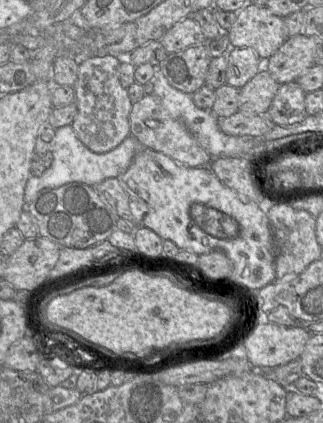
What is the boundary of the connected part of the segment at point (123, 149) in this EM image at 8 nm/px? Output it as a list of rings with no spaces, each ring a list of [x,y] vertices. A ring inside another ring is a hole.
[[[72,125],[57,128],[50,145],[53,162],[41,176],[29,176],[25,186],[25,203],[29,204],[35,195],[44,188],[57,188],[72,182],[94,186],[107,178],[119,177],[129,168],[134,157],[142,148],[146,147],[143,147],[135,137],[129,135],[109,152],[94,153],[80,141]]]

